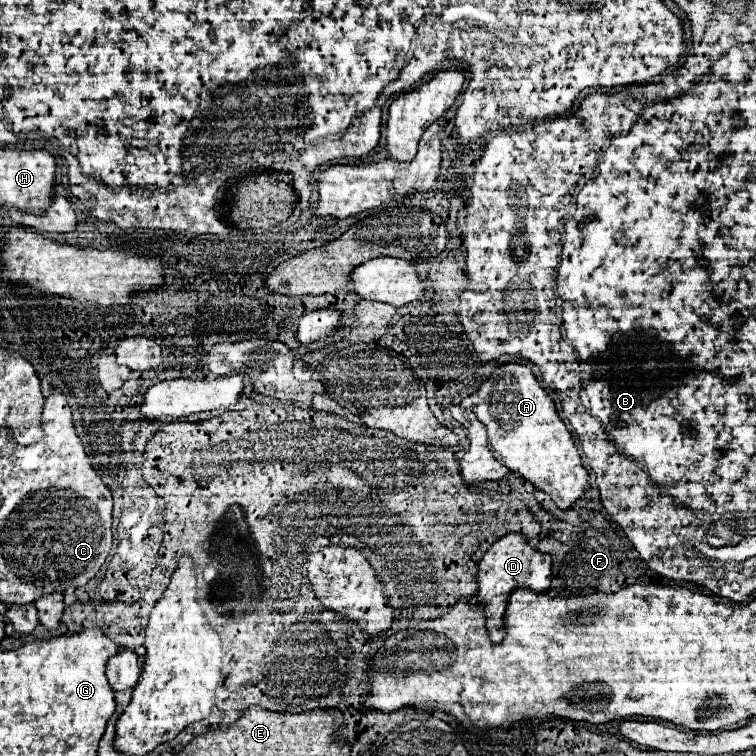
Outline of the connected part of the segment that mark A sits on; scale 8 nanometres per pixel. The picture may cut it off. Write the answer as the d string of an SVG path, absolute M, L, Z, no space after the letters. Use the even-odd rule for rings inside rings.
M511 362L497 366L491 378L473 396L465 398L461 406L475 412L487 428L489 444L501 464L529 480L537 490L547 492L561 510L571 508L583 496L589 472L581 464L573 434L559 418L555 402L541 388L527 364Z

